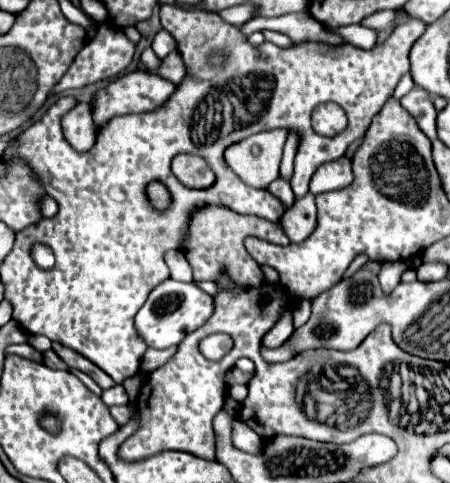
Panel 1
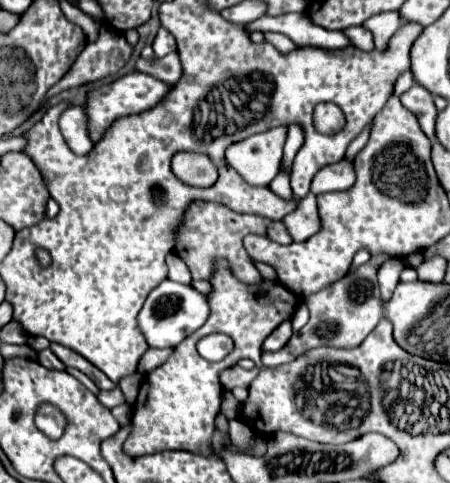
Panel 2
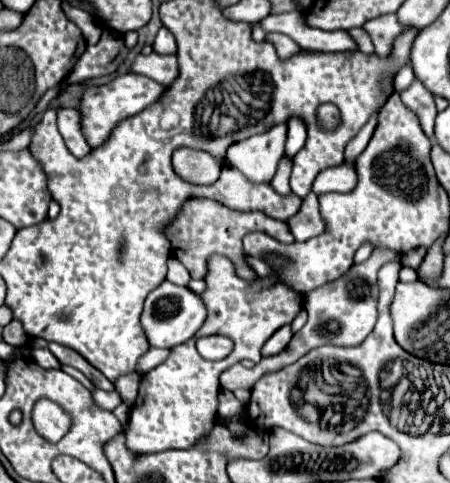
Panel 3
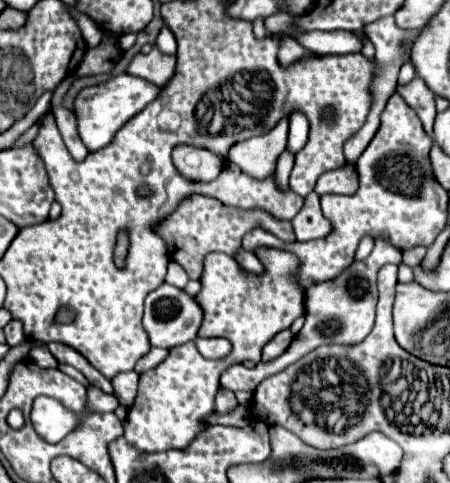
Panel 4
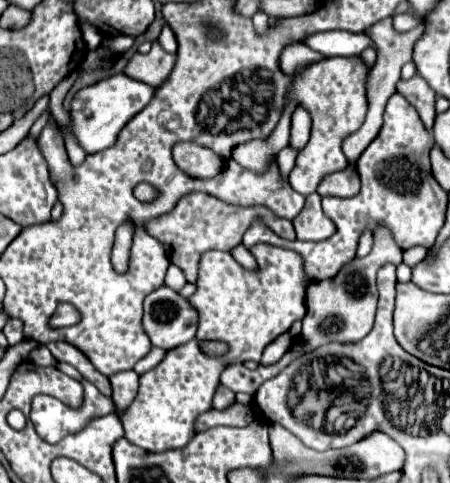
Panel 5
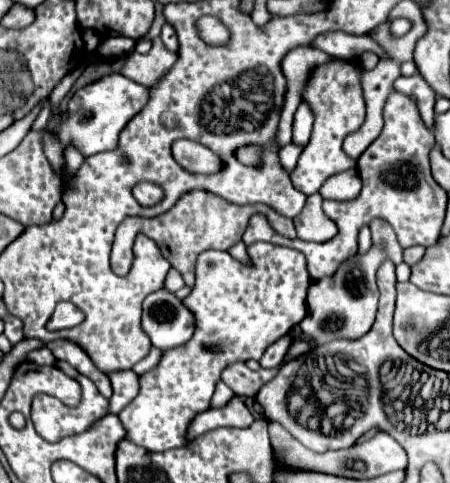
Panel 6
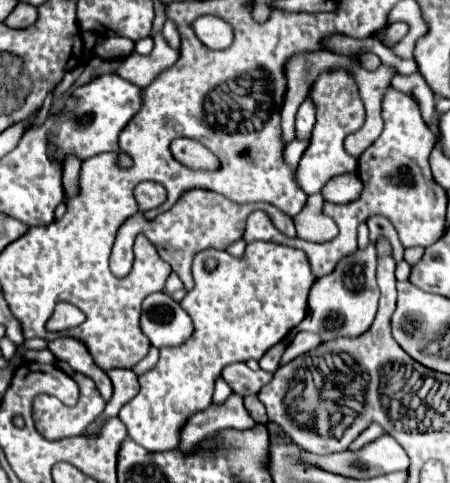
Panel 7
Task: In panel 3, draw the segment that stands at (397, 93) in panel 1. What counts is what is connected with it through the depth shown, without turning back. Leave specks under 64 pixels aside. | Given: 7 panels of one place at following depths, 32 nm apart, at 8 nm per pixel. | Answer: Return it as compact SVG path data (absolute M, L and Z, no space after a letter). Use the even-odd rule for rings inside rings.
M408 66L408 68L402 68L400 74L398 74L396 80L394 80L394 90L396 90L396 92L402 92L402 90L406 90L412 82L414 82L414 72L412 72L412 68L410 68L410 66Z

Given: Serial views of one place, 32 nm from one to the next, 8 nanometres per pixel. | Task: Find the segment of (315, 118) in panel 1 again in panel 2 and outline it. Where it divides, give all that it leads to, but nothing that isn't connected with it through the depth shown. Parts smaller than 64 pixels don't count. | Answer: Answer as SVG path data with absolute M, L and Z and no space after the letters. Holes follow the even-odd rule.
M328 102L328 104L318 104L314 110L314 128L320 134L336 134L344 126L344 112Z

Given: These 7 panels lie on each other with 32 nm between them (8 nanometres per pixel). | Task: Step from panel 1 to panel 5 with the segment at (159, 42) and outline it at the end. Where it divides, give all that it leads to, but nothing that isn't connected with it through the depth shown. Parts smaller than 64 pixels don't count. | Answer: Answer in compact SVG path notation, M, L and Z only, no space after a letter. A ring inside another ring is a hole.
M164 26L164 28L162 28L158 42L160 42L160 46L162 46L166 52L176 54L176 46L178 46L178 44L176 44L176 36L174 36L174 32L172 32L170 26Z

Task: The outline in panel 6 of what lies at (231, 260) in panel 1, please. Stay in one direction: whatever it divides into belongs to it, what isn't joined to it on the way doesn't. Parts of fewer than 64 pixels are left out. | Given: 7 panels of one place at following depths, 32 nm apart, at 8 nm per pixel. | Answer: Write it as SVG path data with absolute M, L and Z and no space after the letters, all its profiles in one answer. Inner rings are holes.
M194 190L184 194L176 206L172 210L168 210L166 214L160 214L156 218L128 218L124 220L118 230L116 230L116 240L114 240L114 248L112 248L112 270L118 276L125 276L130 271L134 244L134 236L136 232L144 232L146 236L154 238L156 244L160 244L160 250L164 254L164 258L176 268L180 270L180 274L184 276L184 282L188 286L194 286L194 268L196 268L196 260L198 254L204 250L230 250L232 244L238 244L242 240L242 234L250 222L250 218L260 212L268 218L270 226L286 236L286 238L296 238L296 230L290 218L284 218L280 214L276 214L272 208L268 208L266 204L250 204L250 206L236 206L230 204L226 200L222 200L220 196L214 196L210 192L202 192L202 190Z

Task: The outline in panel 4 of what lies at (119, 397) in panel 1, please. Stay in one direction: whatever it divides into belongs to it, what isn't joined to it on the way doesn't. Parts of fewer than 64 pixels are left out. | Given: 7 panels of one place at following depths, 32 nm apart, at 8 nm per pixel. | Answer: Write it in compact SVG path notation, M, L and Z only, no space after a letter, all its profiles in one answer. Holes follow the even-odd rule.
M88 388L88 408L100 412L114 412L118 406L118 398L114 394L106 394L100 388Z

